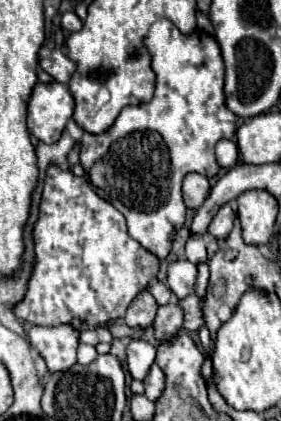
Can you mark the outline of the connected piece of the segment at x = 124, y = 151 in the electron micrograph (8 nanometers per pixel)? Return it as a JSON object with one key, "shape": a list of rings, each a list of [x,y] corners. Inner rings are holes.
{"shape":[[[158,19],[150,27],[144,45],[150,51],[150,67],[156,75],[152,101],[136,107],[126,107],[114,121],[114,125],[100,135],[84,133],[80,139],[80,163],[94,191],[104,201],[110,201],[126,217],[128,233],[144,249],[156,253],[156,257],[162,261],[170,253],[178,225],[182,227],[186,221],[186,205],[182,203],[180,195],[182,179],[188,173],[200,173],[209,179],[220,171],[214,147],[220,139],[234,139],[236,115],[224,105],[222,55],[218,41],[212,35],[204,33],[202,29],[194,29],[190,35],[184,35],[168,19]]]}

